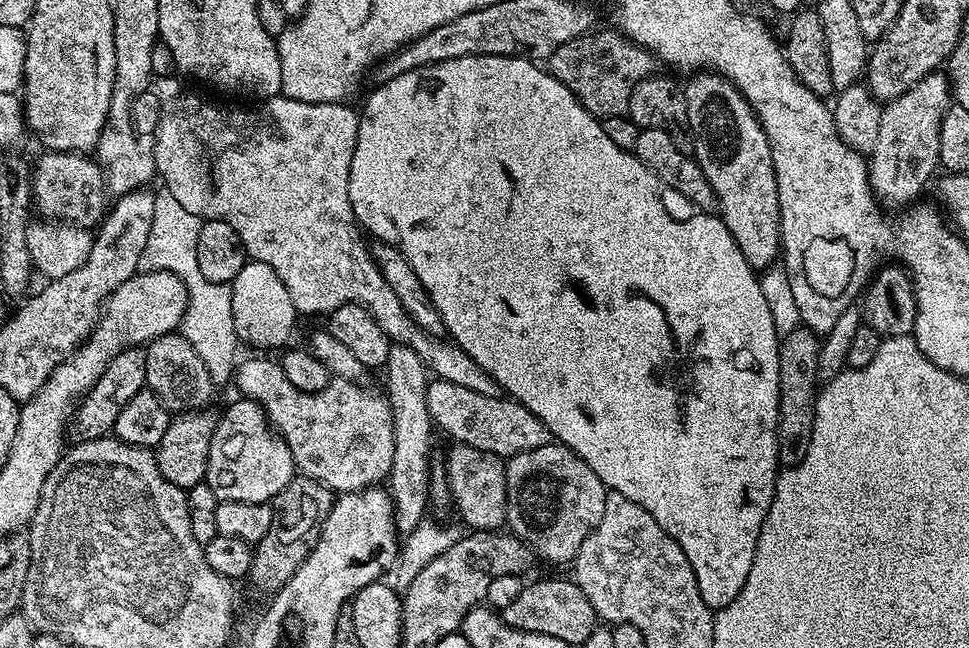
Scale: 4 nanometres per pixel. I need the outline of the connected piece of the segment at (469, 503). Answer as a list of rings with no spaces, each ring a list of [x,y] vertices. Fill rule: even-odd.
[[[453,443],[448,460],[443,461],[444,474],[448,477],[448,489],[456,512],[477,532],[494,532],[506,524],[506,470],[505,461],[486,450],[474,446]]]

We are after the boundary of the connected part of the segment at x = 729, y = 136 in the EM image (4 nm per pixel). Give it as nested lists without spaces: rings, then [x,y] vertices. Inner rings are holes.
[[[700,70],[687,77],[682,91],[690,118],[692,152],[716,195],[716,208],[726,230],[738,242],[742,258],[753,270],[777,263],[782,252],[778,182],[770,142],[756,112],[727,76]]]

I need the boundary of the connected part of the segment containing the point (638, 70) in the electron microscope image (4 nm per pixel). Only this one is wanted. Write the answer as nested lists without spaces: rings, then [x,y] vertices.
[[[619,30],[596,31],[589,31],[558,46],[558,50],[554,50],[554,54],[547,58],[547,71],[551,72],[554,78],[558,78],[558,82],[567,86],[570,94],[574,94],[574,98],[578,98],[578,102],[592,116],[626,116],[634,86],[638,86],[642,78],[653,75],[654,57]]]

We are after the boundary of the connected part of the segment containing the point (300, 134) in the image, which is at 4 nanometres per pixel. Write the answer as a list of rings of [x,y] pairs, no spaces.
[[[175,75],[162,76],[154,84],[156,100],[160,103],[160,117],[155,117],[154,120],[154,131],[156,133],[154,158],[156,159],[156,176],[159,179],[164,179],[166,192],[174,194],[178,206],[190,210],[190,214],[204,220],[230,222],[230,226],[234,226],[234,230],[238,230],[238,238],[242,238],[245,253],[251,259],[266,262],[266,266],[270,266],[274,270],[274,274],[278,274],[278,278],[282,278],[282,286],[286,286],[286,291],[290,293],[290,302],[294,302],[297,313],[324,312],[323,314],[331,314],[335,308],[343,304],[361,304],[375,318],[378,326],[384,331],[389,341],[410,346],[410,350],[414,350],[414,354],[418,354],[418,358],[439,379],[454,382],[454,386],[466,386],[466,390],[478,390],[478,394],[486,394],[487,396],[505,395],[504,388],[498,386],[498,382],[494,382],[494,378],[490,378],[490,374],[486,374],[486,370],[482,366],[478,366],[478,362],[474,362],[474,358],[470,358],[470,354],[466,354],[466,350],[462,350],[449,339],[427,336],[411,320],[409,314],[406,314],[406,310],[402,308],[402,304],[398,302],[397,295],[394,294],[389,283],[386,282],[386,278],[383,277],[382,270],[376,265],[371,247],[367,243],[364,245],[364,240],[366,241],[365,233],[360,225],[356,223],[356,215],[350,206],[350,162],[354,158],[354,146],[358,142],[358,126],[360,125],[360,116],[357,109],[355,112],[354,109],[348,108],[352,106],[344,102],[339,104],[315,104],[314,102],[290,100],[280,96],[271,96],[268,100],[259,101],[255,106],[252,106],[256,108],[228,109],[223,108],[220,104],[211,104],[210,101],[203,100],[198,93],[184,88],[183,82],[185,83],[185,81],[183,79],[180,79],[181,81],[176,79],[180,78]]]

